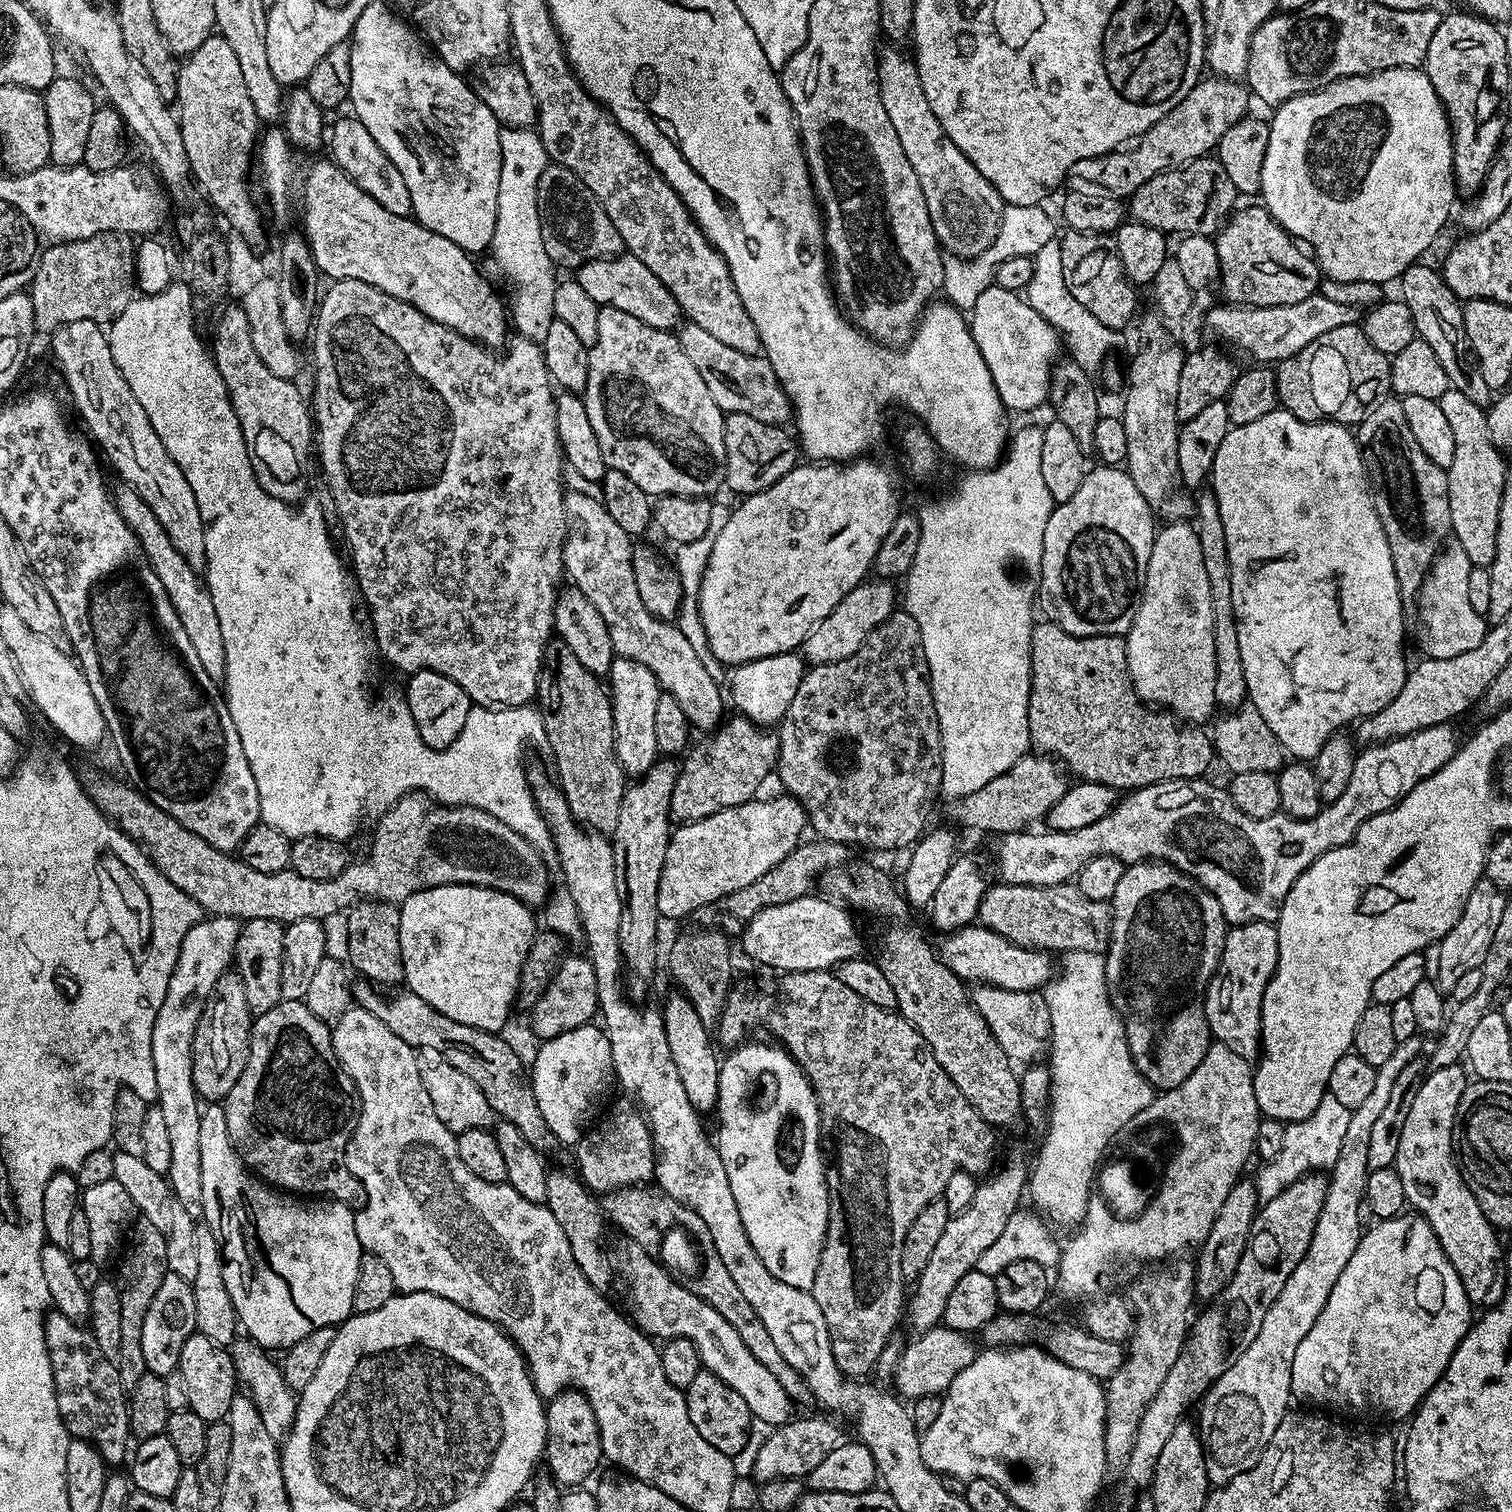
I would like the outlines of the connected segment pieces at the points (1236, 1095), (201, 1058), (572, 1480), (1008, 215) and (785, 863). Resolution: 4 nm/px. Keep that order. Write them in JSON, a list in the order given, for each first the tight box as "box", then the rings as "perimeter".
[{"box":[1058,1042,1261,1301],"perimeter":[[[1213,1042],[1208,1045],[1206,1054],[1202,1058],[1202,1062],[1198,1062],[1198,1066],[1193,1072],[1183,1080],[1176,1088],[1169,1088],[1161,1091],[1159,1095],[1152,1099],[1150,1106],[1146,1106],[1146,1110],[1142,1110],[1135,1118],[1135,1127],[1144,1130],[1147,1124],[1152,1124],[1155,1120],[1165,1120],[1169,1124],[1171,1131],[1179,1140],[1184,1140],[1184,1144],[1180,1144],[1180,1156],[1176,1156],[1176,1160],[1172,1160],[1172,1168],[1168,1168],[1168,1180],[1164,1180],[1164,1192],[1160,1192],[1160,1200],[1156,1200],[1156,1204],[1152,1204],[1152,1212],[1148,1212],[1148,1216],[1144,1216],[1144,1220],[1140,1220],[1140,1224],[1107,1224],[1104,1220],[1098,1218],[1090,1218],[1085,1216],[1079,1225],[1076,1237],[1064,1244],[1058,1265],[1060,1272],[1060,1292],[1070,1299],[1079,1301],[1081,1298],[1091,1298],[1101,1290],[1108,1290],[1112,1283],[1115,1282],[1116,1276],[1120,1276],[1124,1272],[1124,1264],[1128,1264],[1131,1260],[1156,1260],[1152,1262],[1164,1262],[1167,1256],[1172,1256],[1175,1252],[1180,1252],[1183,1248],[1199,1245],[1206,1238],[1206,1234],[1210,1230],[1210,1226],[1214,1226],[1214,1218],[1218,1218],[1218,1210],[1222,1210],[1222,1202],[1226,1202],[1226,1194],[1230,1194],[1230,1190],[1236,1185],[1236,1181],[1241,1179],[1244,1163],[1248,1159],[1253,1159],[1254,1149],[1256,1147],[1256,1135],[1258,1134],[1258,1126],[1261,1122],[1260,1107],[1254,1098],[1254,1082],[1252,1081],[1253,1065],[1249,1061],[1244,1060],[1238,1054],[1234,1054],[1234,1050],[1227,1048],[1225,1044]]]},{"box":[192,970,253,1102],"perimeter":[[[234,970],[224,972],[208,997],[202,1018],[198,1018],[198,1030],[192,1043],[194,1090],[201,1101],[223,1102],[230,1090],[234,1090],[234,1082],[242,1078],[250,1054],[253,1019],[242,978]]]},{"box":[543,1387,604,1490],"perimeter":[[[573,1387],[566,1388],[547,1401],[546,1415],[548,1421],[543,1463],[547,1465],[556,1483],[565,1489],[571,1490],[587,1485],[587,1480],[595,1474],[596,1467],[604,1460],[598,1422],[594,1418],[590,1402],[584,1397],[583,1392]]]},{"box":[942,206,1057,310],"perimeter":[[[1037,206],[1034,208],[1005,207],[1000,216],[998,234],[991,246],[980,256],[975,258],[952,258],[944,266],[944,286],[942,289],[947,303],[961,310],[970,310],[974,302],[978,302],[978,294],[982,290],[993,287],[996,268],[1006,258],[1018,258],[1019,256],[1034,257],[1046,242],[1050,242],[1057,235],[1056,224],[1048,217],[1047,207]]]},{"box":[690,838,850,938],"perimeter":[[[819,838],[805,839],[778,866],[766,870],[758,882],[750,882],[750,886],[742,886],[734,890],[734,894],[726,894],[718,898],[718,902],[698,906],[690,917],[691,923],[698,928],[719,928],[729,938],[739,937],[745,926],[758,914],[758,910],[766,910],[766,906],[778,906],[782,902],[792,902],[794,898],[809,895],[817,887],[821,875],[837,868],[840,864],[848,863],[850,859],[849,845],[839,844],[833,840]]]}]

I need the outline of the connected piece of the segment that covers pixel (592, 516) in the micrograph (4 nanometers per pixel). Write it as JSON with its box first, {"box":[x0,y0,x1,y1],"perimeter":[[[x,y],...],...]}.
{"box":[564,490,725,733],"perimeter":[[[572,490],[564,494],[568,527],[564,535],[564,571],[567,579],[572,579],[569,581],[582,590],[582,594],[594,602],[598,614],[602,614],[602,622],[606,622],[606,630],[610,630],[613,653],[642,662],[642,666],[654,674],[661,689],[672,696],[678,706],[682,706],[682,714],[686,714],[689,725],[693,729],[701,728],[701,733],[711,733],[725,719],[725,693],[720,693],[719,686],[700,661],[690,637],[675,623],[656,617],[643,604],[631,564],[633,537],[628,536],[626,530],[622,530],[622,526],[610,518],[603,503],[595,495],[592,496]]]}

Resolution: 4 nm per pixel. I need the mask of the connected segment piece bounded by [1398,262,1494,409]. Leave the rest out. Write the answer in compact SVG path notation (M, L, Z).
M1425 262L1411 264L1398 278L1399 295L1406 306L1410 306L1410 314L1414 317L1419 339L1434 350L1438 362L1442 362L1442 370L1446 370L1446 378L1451 387L1462 390L1470 402L1478 407L1487 409L1494 399L1494 389L1486 386L1479 367L1474 363L1468 347L1466 330L1464 329L1464 304L1459 296L1446 286L1443 275L1436 272Z

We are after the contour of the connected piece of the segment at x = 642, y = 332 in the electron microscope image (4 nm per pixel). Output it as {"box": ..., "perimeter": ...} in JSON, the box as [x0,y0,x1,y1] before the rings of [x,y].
{"box":[582,307,726,498],"perimeter":[[[601,307],[598,338],[588,349],[588,377],[582,395],[605,465],[622,470],[648,496],[712,498],[719,488],[725,487],[726,414],[714,402],[706,382],[702,382],[702,374],[686,358],[679,335],[646,326],[634,314],[626,314],[626,310]]]}

